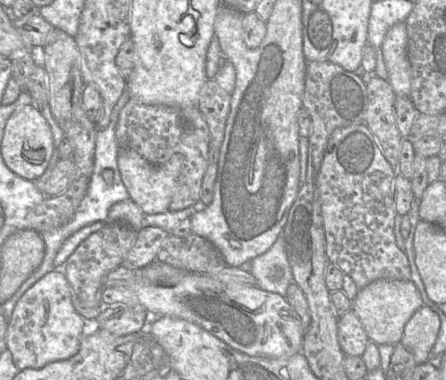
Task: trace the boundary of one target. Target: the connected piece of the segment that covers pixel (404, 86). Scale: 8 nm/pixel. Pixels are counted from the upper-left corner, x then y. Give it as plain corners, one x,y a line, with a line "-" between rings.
406,22
396,23
387,31
381,52
388,72
388,82
394,93
398,97
410,97
411,67

